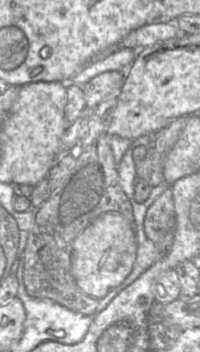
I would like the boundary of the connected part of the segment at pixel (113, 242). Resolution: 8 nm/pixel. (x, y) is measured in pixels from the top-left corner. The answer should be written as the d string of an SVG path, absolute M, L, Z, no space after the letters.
M106 212L94 219L74 240L71 272L84 293L100 300L131 273L136 253L135 224L132 226L119 212Z

